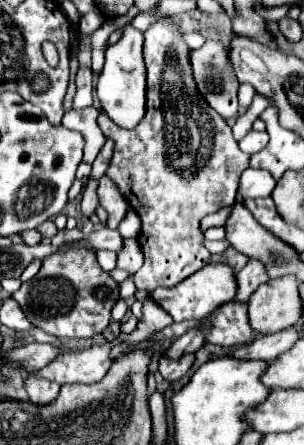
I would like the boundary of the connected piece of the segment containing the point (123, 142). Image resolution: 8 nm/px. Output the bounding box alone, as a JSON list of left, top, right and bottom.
[98,21,250,293]

